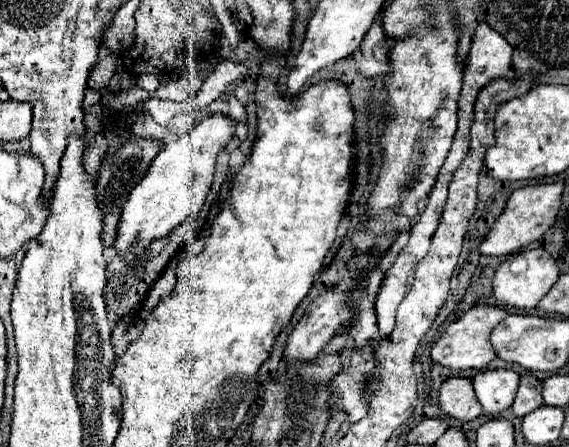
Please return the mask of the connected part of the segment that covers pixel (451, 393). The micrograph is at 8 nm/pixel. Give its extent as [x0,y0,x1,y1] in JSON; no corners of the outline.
[440,378,482,422]

